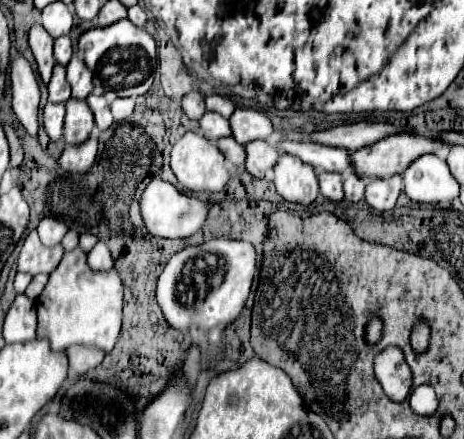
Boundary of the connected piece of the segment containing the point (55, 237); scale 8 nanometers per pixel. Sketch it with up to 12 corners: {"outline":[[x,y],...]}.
{"outline":[[44,216],[38,224],[40,240],[46,246],[58,244],[68,224]]}

